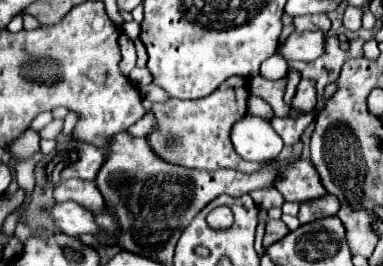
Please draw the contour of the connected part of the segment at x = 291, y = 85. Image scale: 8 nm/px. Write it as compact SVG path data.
M289 68L287 73L287 85L285 89L284 101L287 105L291 105L292 98L295 95L296 88L301 80L301 75L293 68Z

